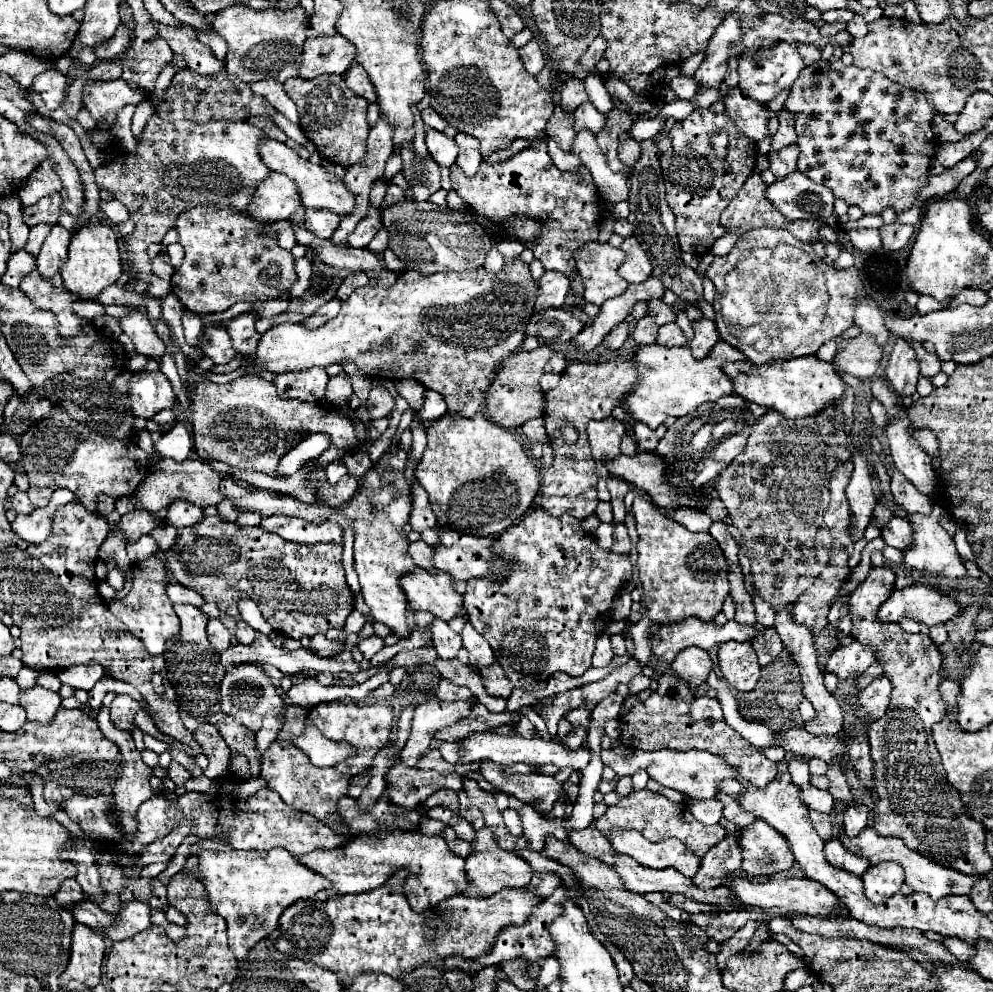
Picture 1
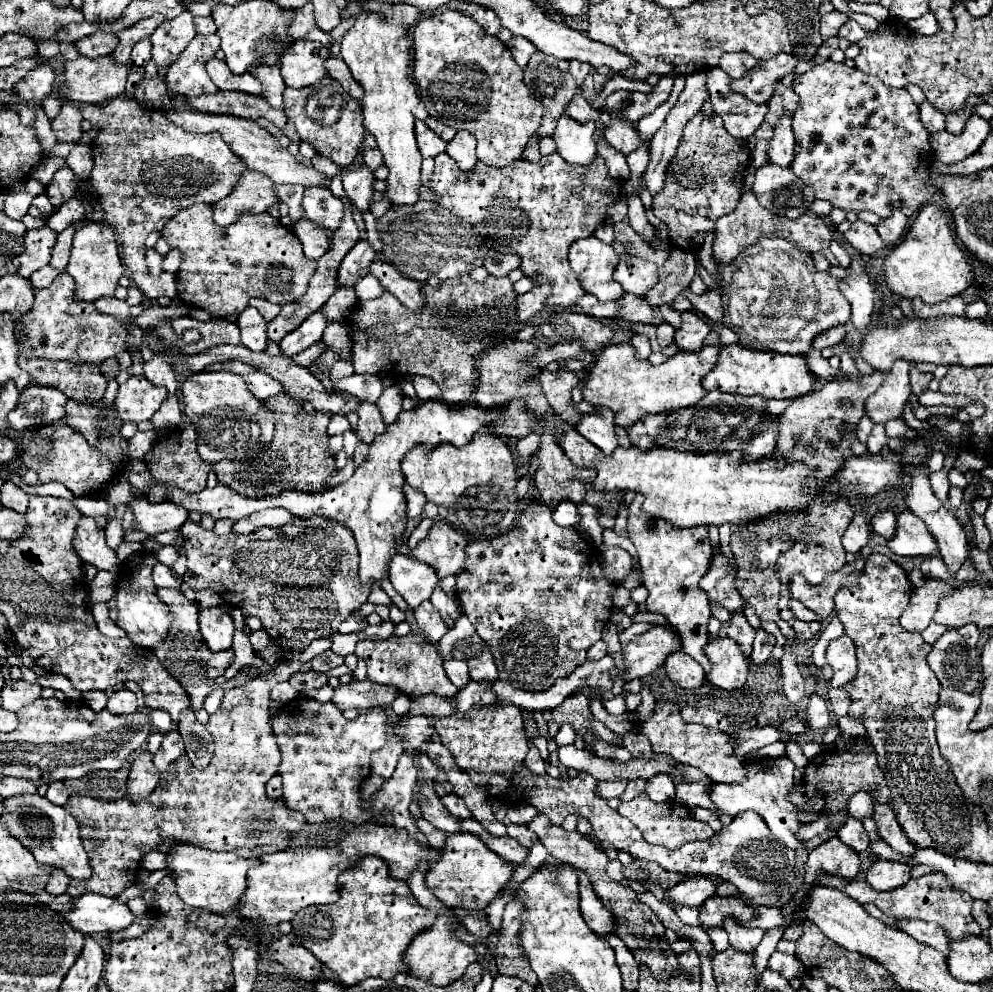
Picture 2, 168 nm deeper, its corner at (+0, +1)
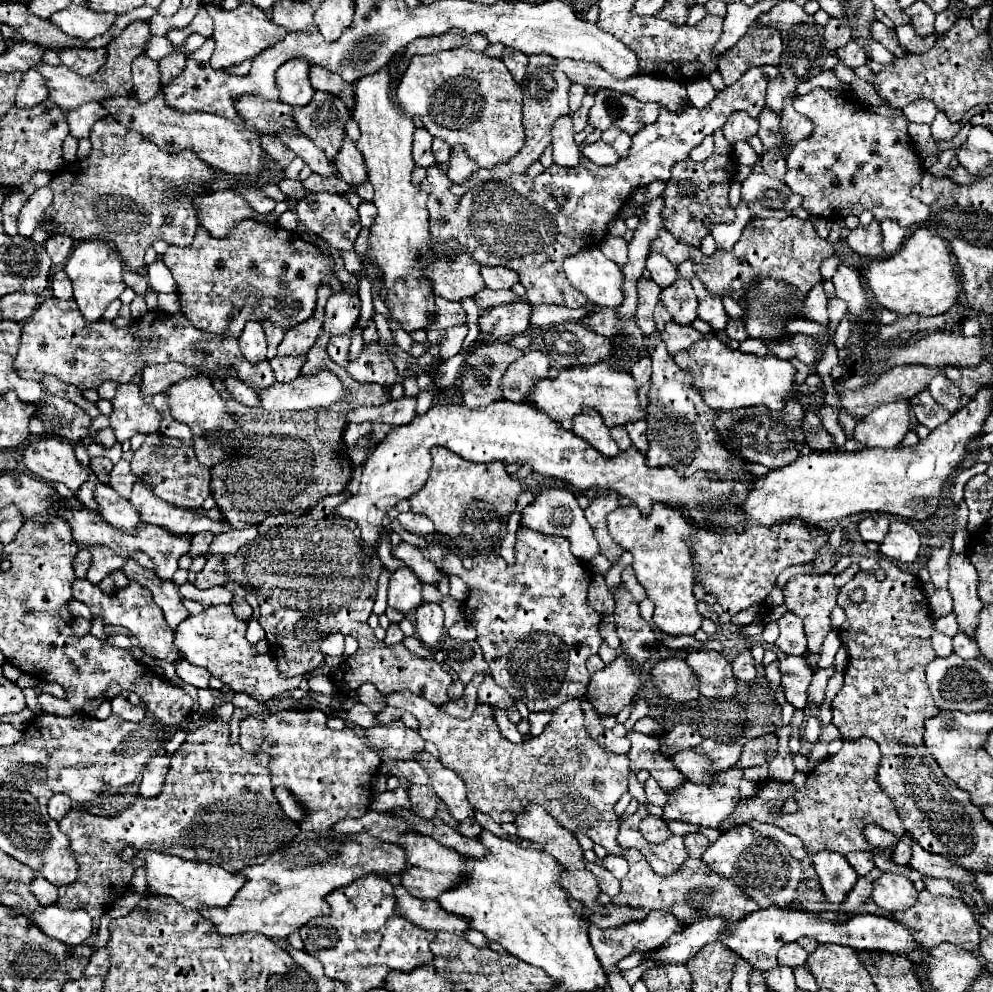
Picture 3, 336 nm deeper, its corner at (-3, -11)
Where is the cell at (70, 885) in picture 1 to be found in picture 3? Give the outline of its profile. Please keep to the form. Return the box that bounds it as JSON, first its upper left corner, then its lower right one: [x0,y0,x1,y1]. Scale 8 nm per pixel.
[31,874,57,906]

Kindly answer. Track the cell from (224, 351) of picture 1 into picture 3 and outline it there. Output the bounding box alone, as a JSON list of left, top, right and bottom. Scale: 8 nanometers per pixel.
[13,296,275,390]

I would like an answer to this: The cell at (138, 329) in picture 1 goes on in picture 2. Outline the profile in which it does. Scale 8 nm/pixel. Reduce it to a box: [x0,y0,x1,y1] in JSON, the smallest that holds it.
[144,356,178,396]

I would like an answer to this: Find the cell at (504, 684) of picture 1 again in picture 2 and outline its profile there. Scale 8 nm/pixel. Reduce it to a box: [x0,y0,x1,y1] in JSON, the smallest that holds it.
[452,634,498,682]

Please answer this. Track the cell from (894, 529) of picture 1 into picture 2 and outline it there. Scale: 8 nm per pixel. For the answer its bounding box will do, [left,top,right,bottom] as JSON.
[870,510,896,540]

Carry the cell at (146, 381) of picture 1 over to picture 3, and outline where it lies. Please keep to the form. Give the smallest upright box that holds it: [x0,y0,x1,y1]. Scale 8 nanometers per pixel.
[111,382,161,442]

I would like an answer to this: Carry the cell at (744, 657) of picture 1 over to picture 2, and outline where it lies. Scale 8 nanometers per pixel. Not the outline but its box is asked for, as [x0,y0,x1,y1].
[706,638,748,690]

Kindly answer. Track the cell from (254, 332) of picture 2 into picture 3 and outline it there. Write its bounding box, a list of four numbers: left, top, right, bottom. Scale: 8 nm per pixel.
[239,322,267,364]

